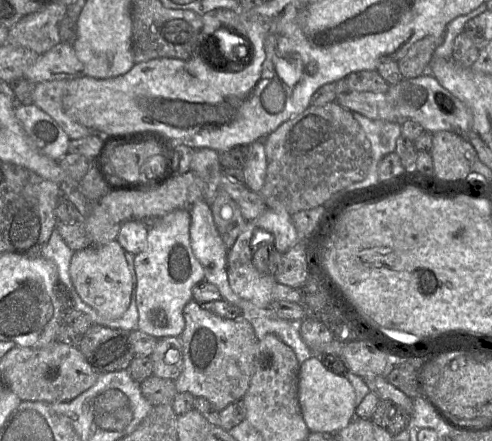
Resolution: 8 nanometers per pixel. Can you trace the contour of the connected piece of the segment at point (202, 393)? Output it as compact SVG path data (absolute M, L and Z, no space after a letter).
M194 299L184 309L185 328L179 337L183 346L183 370L175 380L177 393L205 398L218 411L241 400L254 372L258 339L248 319L226 320L204 309Z

